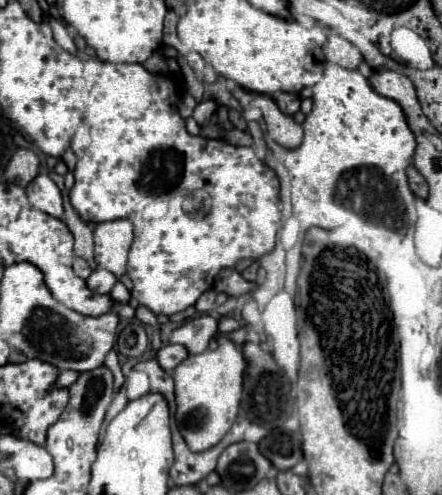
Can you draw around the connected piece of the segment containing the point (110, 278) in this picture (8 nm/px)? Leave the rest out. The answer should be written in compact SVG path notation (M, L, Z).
M96 269L96 271L92 271L92 275L86 279L88 289L94 291L94 293L100 293L100 295L108 295L108 293L112 291L114 283L116 283L116 277L114 277L110 271L106 271L106 269Z

